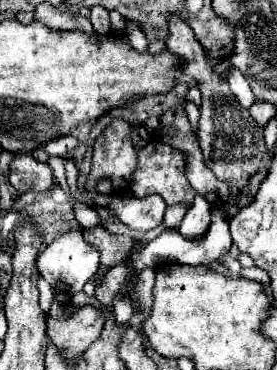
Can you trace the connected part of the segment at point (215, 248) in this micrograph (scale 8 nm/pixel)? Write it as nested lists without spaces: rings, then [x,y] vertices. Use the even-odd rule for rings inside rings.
[[[222,209],[212,211],[212,219],[210,219],[210,227],[208,231],[200,237],[200,239],[186,239],[182,237],[176,229],[166,229],[162,231],[156,239],[144,243],[138,253],[132,255],[132,265],[136,271],[142,271],[146,267],[156,267],[156,265],[204,265],[208,269],[218,269],[224,263],[224,257],[228,255],[232,247],[232,237],[230,237],[230,227],[228,227],[228,217]]]

